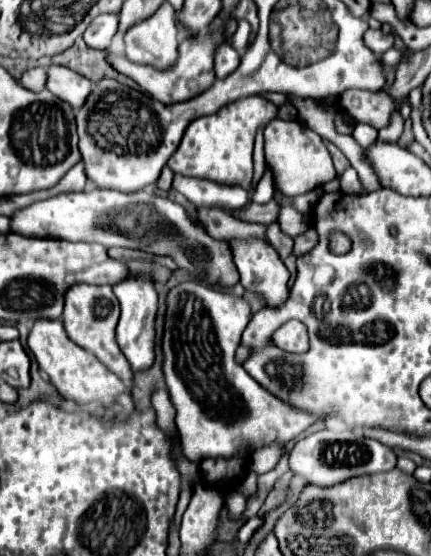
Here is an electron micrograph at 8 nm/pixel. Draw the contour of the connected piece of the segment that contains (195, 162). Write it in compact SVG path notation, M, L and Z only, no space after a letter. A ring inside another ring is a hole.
M262 95L242 97L222 107L214 115L206 115L206 117L192 121L192 125L186 129L182 137L180 147L168 159L168 167L174 173L182 173L186 177L204 177L212 181L218 181L222 177L220 183L228 183L228 185L238 183L244 189L248 189L252 175L254 175L253 151L256 131L268 125L276 117L293 121L297 119L297 110L291 104L279 106L278 109L272 101L268 101Z

